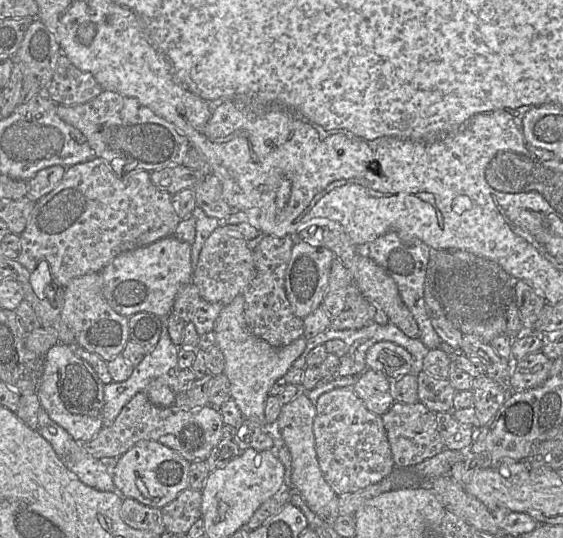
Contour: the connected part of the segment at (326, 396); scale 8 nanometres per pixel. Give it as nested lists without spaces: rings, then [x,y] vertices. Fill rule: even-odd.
[[[353,386],[335,388],[323,393],[315,405],[313,432],[318,463],[325,481],[337,496],[353,493],[388,476],[395,468],[391,448],[381,416],[369,411],[357,397]]]

